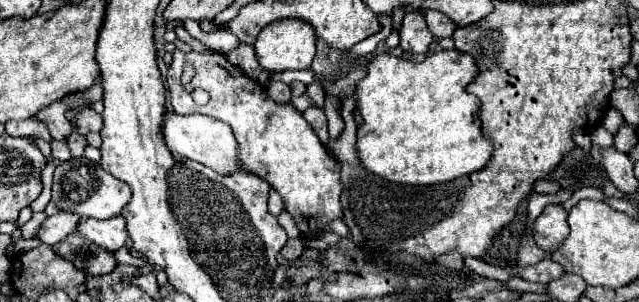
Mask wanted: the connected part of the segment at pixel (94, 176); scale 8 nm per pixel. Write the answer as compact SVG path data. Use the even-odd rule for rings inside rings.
M70 158L56 166L54 170L54 182L52 182L52 202L58 206L58 210L74 212L78 216L106 220L112 216L118 216L122 208L130 200L130 188L120 182L118 178L110 176L106 170L102 170L100 164L88 160L88 158Z

